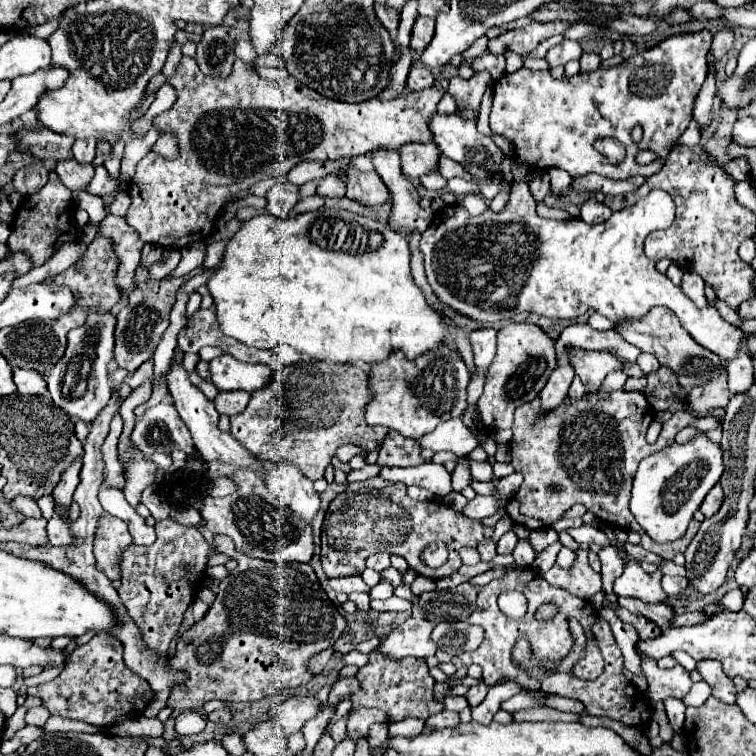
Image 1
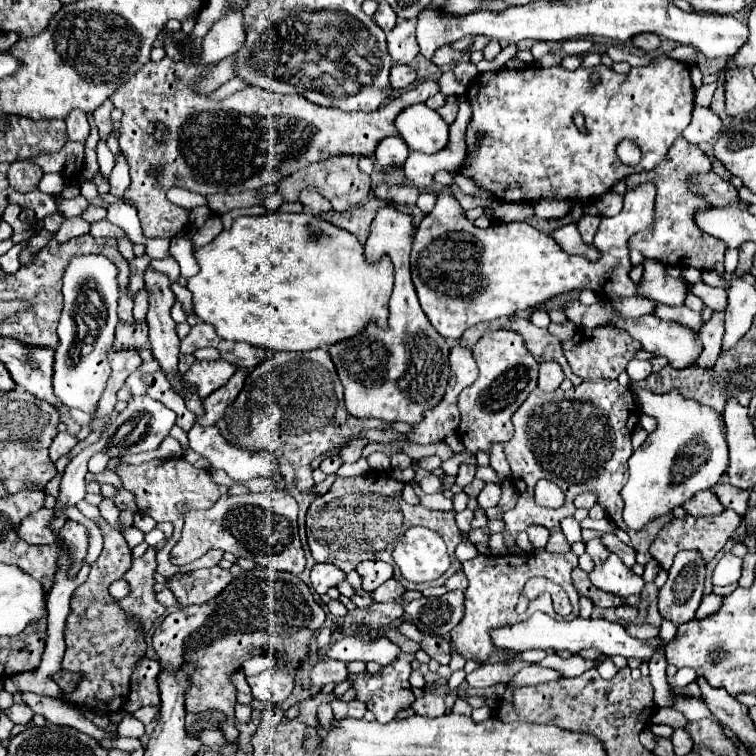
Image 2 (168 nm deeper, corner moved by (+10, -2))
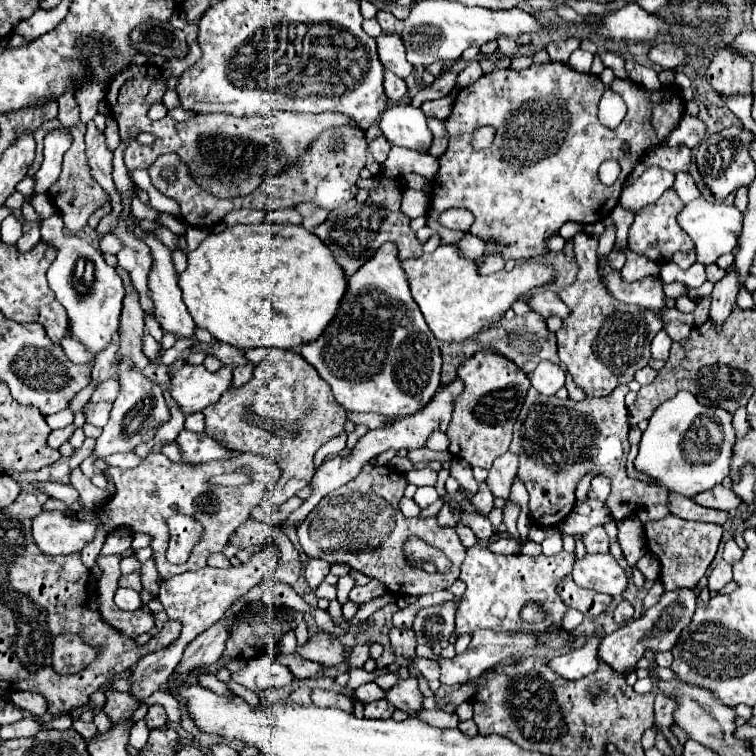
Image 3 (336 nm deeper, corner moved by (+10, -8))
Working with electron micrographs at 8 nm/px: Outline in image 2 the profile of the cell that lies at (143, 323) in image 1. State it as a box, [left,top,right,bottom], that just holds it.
[114,324,148,350]

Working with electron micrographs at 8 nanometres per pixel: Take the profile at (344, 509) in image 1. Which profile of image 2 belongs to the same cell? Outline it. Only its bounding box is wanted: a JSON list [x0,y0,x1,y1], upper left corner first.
[306,478,462,592]

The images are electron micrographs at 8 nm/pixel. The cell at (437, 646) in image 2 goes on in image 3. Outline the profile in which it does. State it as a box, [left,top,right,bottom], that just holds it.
[416,658,440,680]

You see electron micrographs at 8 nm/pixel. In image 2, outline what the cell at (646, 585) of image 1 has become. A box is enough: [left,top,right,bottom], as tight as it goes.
[588,554,644,596]

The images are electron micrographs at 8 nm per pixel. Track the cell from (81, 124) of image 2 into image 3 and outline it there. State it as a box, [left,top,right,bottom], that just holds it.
[58,92,80,128]

